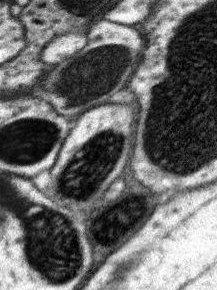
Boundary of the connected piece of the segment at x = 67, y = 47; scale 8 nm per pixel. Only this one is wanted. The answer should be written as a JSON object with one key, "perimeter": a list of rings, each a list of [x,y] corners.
{"perimeter":[[[87,32],[61,33],[41,50],[41,61],[44,61],[49,67],[57,65],[64,59],[79,53],[87,45],[87,42]]]}

